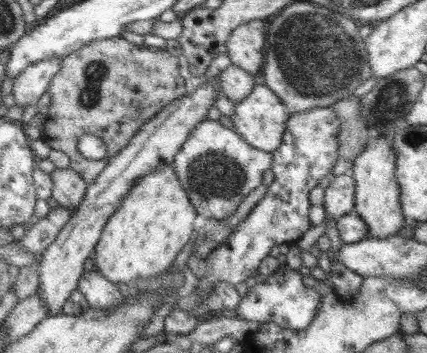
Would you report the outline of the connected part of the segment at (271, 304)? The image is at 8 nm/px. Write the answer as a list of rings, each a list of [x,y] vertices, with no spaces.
[[[283,264],[271,276],[266,277],[266,281],[256,283],[250,289],[242,289],[242,302],[236,309],[236,314],[243,321],[255,322],[258,325],[276,323],[281,328],[301,331],[311,325],[322,305],[322,294],[304,285],[298,270]]]

